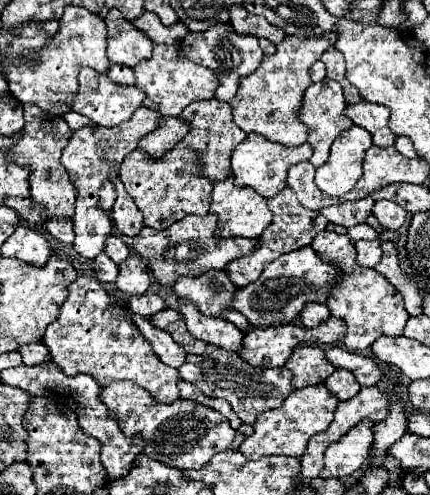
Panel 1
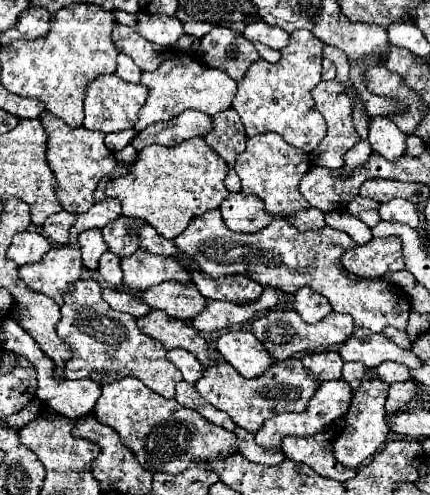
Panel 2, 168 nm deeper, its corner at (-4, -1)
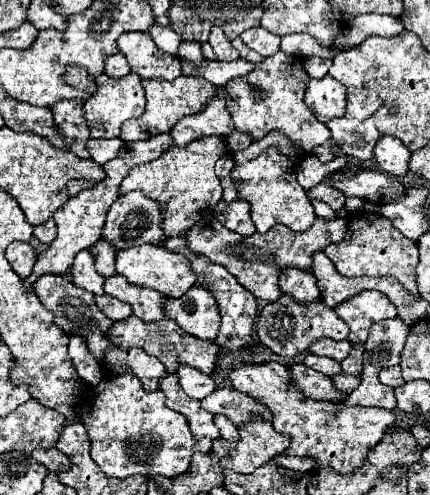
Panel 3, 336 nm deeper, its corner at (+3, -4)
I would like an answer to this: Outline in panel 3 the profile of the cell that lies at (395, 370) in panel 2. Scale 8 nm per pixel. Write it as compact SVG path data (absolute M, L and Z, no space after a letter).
M391 366L391 368L383 368L383 370L379 372L379 380L381 380L381 384L393 386L393 388L397 388L397 386L405 384L405 380L401 378L401 368L399 368L399 366Z

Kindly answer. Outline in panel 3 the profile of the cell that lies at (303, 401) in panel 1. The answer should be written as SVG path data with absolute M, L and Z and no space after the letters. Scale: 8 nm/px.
M337 374L337 376L333 376L333 382L335 382L335 388L337 388L337 390L349 394L351 390L355 390L355 388L359 386L361 376L345 376L345 374Z

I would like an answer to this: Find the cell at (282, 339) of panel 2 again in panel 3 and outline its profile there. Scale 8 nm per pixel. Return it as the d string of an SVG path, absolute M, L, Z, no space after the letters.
M281 294L275 302L267 304L259 318L257 318L257 336L263 346L267 346L271 352L279 356L295 356L301 354L309 348L311 342L317 338L331 338L331 340L347 340L349 336L349 326L337 316L337 312L321 302L311 304L299 304L297 300L289 298L289 294Z

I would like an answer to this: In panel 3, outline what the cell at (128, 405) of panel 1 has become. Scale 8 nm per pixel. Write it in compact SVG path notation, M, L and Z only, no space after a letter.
M121 374L99 382L87 396L81 422L91 442L91 458L113 478L127 478L135 474L175 478L189 468L195 452L211 450L211 440L195 440L187 420L165 406L161 390L145 392L133 374Z

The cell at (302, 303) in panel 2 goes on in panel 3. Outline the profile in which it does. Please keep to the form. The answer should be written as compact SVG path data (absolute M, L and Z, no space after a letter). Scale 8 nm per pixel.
M285 268L279 274L279 286L285 294L293 296L299 304L309 304L313 300L319 298L319 288L315 284L315 276L309 270L297 270L293 268Z

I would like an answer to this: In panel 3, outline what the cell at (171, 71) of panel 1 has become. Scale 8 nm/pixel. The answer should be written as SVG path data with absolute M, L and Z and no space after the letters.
M179 76L173 82L167 80L143 80L143 90L147 96L147 106L143 116L131 118L121 126L119 138L125 142L135 142L135 140L147 140L149 136L169 132L183 116L197 114L205 108L207 100L215 96L215 86L207 82L205 78L199 76Z

